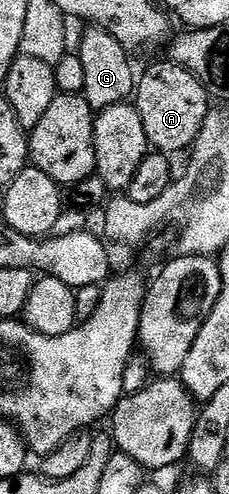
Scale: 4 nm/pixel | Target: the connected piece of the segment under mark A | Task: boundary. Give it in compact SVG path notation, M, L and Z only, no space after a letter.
M173 62L166 64L154 64L146 73L141 73L136 84L136 107L140 114L140 122L144 122L144 134L147 145L151 149L163 154L175 154L193 149L194 139L200 134L204 126L206 116L212 111L212 100L206 91L206 87L199 82L188 70L184 70Z

